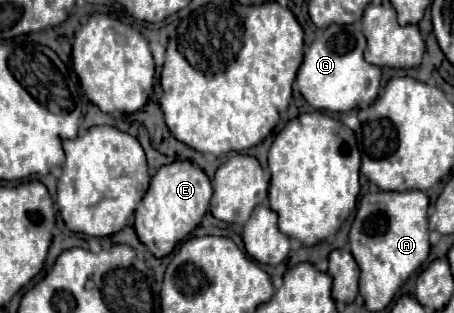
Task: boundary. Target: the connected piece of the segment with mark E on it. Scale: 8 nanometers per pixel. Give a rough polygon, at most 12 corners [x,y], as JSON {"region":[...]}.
{"region":[[190,161],[160,167],[134,213],[138,239],[170,255],[208,211]]}

